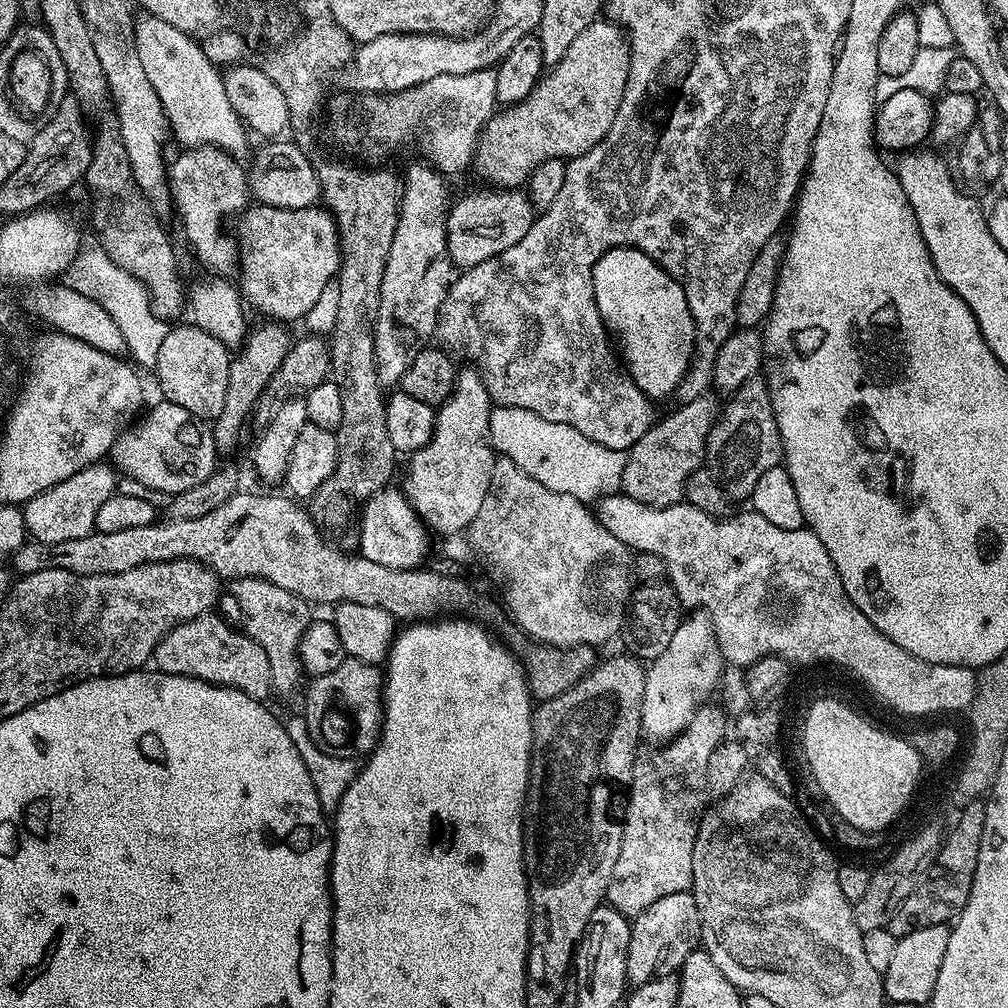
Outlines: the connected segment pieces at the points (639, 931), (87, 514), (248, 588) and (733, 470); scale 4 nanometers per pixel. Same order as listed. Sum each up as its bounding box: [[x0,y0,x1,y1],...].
[[626,891,701,986],[22,462,118,544],[231,576,314,693],[707,374,784,501]]

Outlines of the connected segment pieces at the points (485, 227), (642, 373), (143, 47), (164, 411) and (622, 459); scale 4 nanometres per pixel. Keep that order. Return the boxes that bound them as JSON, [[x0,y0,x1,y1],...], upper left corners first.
[[446,187,537,270],[592,248,696,402],[136,14,249,157],[110,403,218,496],[490,406,628,502]]

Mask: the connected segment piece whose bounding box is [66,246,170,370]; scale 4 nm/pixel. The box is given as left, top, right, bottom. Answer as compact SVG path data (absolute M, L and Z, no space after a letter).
M95 246L96 248L85 247L77 256L77 260L71 264L66 273L66 283L69 288L72 288L84 294L92 301L98 302L104 310L112 317L118 325L118 330L122 331L125 349L127 353L134 356L133 361L139 367L146 367L148 370L155 369L157 364L157 356L159 347L162 346L163 339L168 333L169 323L158 318L152 310L152 303L149 298L149 292L146 290L144 283L134 278L128 271L122 270L108 254L103 250L103 247Z

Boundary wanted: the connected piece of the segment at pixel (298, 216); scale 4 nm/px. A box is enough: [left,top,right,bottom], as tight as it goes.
[238,204,340,322]

